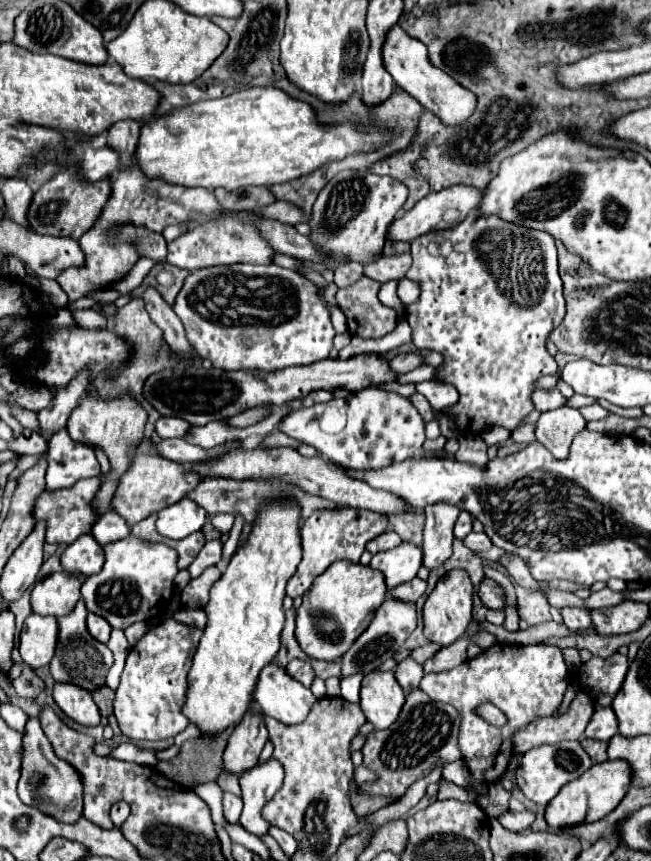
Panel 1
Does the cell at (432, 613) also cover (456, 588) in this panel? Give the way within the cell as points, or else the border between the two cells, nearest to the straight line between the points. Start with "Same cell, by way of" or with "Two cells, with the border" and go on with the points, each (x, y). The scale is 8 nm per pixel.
Same cell, by way of (449, 606)

